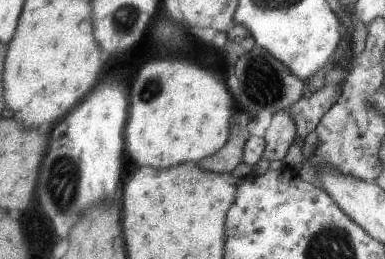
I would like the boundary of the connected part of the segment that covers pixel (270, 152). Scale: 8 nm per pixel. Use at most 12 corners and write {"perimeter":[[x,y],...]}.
{"perimeter":[[275,112],[263,158],[283,160],[295,138],[291,112]]}

